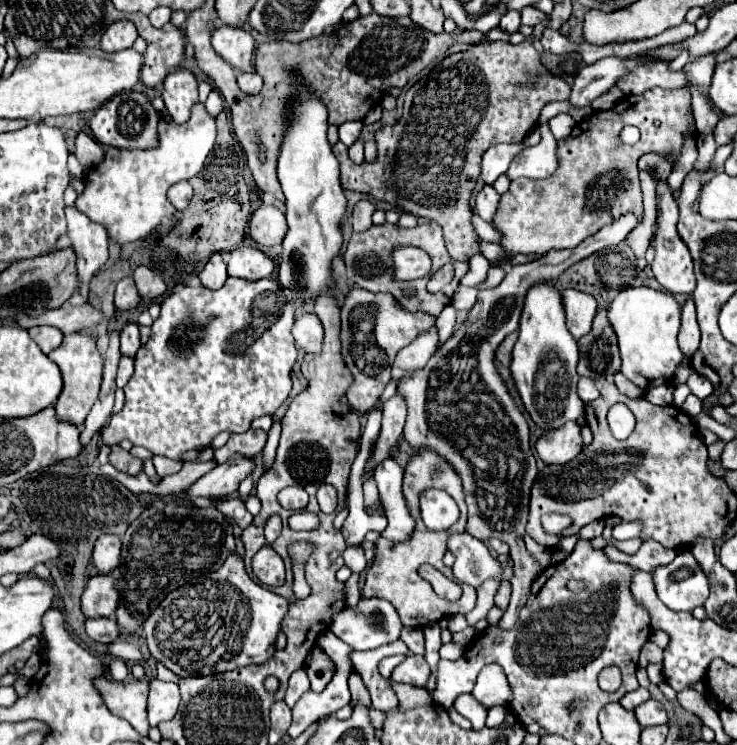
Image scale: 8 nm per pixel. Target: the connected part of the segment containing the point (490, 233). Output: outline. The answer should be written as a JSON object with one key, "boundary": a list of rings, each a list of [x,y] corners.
{"boundary":[[[474,214],[474,228],[476,228],[476,232],[478,232],[478,236],[480,236],[482,240],[498,242],[498,244],[500,244],[502,234],[498,234],[498,228],[490,226],[490,222],[484,222],[484,220],[482,220],[482,218],[478,218],[476,214]]]}

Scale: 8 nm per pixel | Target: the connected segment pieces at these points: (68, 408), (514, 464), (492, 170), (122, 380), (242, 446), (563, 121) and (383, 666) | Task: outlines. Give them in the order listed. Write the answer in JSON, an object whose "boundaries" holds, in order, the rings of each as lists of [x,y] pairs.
{"boundaries":[[[[74,332],[74,334],[66,336],[62,346],[58,346],[58,350],[50,352],[48,358],[58,364],[60,372],[62,372],[62,380],[64,380],[64,388],[62,388],[62,392],[58,396],[58,402],[56,402],[58,420],[70,422],[74,426],[84,424],[90,408],[98,400],[100,382],[102,382],[102,364],[104,364],[104,360],[102,360],[100,352],[96,350],[96,340],[92,340],[86,334]]],[[[624,214],[618,222],[604,226],[576,248],[550,250],[538,260],[512,266],[496,288],[482,290],[478,294],[478,302],[470,310],[466,322],[456,328],[450,340],[430,358],[424,370],[418,370],[412,378],[402,378],[398,384],[398,394],[404,398],[408,408],[402,438],[416,452],[422,448],[434,450],[456,470],[456,474],[462,478],[466,504],[470,508],[476,510],[476,506],[472,506],[476,500],[488,500],[492,504],[498,500],[496,528],[492,524],[492,512],[488,512],[486,520],[470,516],[466,530],[480,540],[496,536],[506,542],[510,546],[514,566],[518,566],[514,568],[514,578],[510,580],[510,606],[502,620],[496,624],[502,630],[514,628],[518,622],[518,612],[530,594],[530,586],[540,574],[540,566],[524,546],[526,522],[530,514],[530,488],[538,476],[538,468],[528,444],[528,424],[518,406],[508,396],[506,386],[494,368],[494,352],[498,344],[518,328],[526,292],[532,286],[554,282],[564,270],[582,258],[588,258],[606,246],[620,244],[636,224],[638,222],[634,214]]],[[[498,144],[498,146],[492,146],[490,150],[484,152],[482,156],[482,174],[480,178],[486,182],[486,184],[492,184],[500,174],[504,174],[514,158],[514,154],[518,154],[522,150],[522,144]]],[[[122,356],[120,358],[120,366],[118,366],[118,376],[116,376],[116,386],[118,388],[126,386],[126,382],[132,376],[132,370],[134,370],[134,360],[128,358],[128,356]]],[[[250,428],[244,434],[232,434],[230,440],[222,448],[214,450],[214,456],[216,456],[216,460],[220,464],[228,462],[236,454],[240,454],[244,458],[256,458],[262,452],[266,440],[268,440],[268,432],[266,430]]],[[[564,112],[562,118],[554,116],[552,120],[548,120],[548,126],[550,126],[550,132],[554,134],[556,140],[566,140],[570,136],[572,128],[576,126],[576,120],[568,112]]],[[[388,656],[388,658],[384,658],[384,660],[378,664],[380,674],[382,674],[384,678],[390,678],[392,670],[394,670],[402,660],[404,660],[404,656]]]]}

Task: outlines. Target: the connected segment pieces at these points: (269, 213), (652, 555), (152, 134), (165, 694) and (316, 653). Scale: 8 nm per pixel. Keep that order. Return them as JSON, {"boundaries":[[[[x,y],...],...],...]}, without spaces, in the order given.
{"boundaries":[[[[262,204],[250,218],[248,234],[260,246],[280,244],[284,240],[286,232],[288,232],[288,224],[286,224],[284,212],[280,208],[276,208],[276,206]]],[[[648,538],[642,542],[642,548],[634,556],[626,558],[626,562],[650,572],[650,570],[654,570],[654,566],[670,564],[674,558],[676,558],[674,550],[664,548],[664,546],[660,546],[660,542],[654,542],[652,538]]],[[[122,92],[116,94],[114,98],[110,98],[110,102],[106,102],[104,106],[100,106],[92,120],[90,120],[90,128],[92,134],[98,142],[108,144],[108,146],[118,146],[118,148],[150,148],[158,144],[156,138],[156,124],[158,124],[160,114],[152,108],[150,100],[140,94],[140,92]]],[[[152,680],[148,690],[148,722],[150,726],[158,726],[164,720],[174,718],[180,706],[180,688],[174,682]]],[[[316,646],[316,648],[310,652],[310,658],[306,658],[304,670],[308,672],[312,690],[322,692],[322,690],[326,688],[326,684],[330,682],[330,678],[334,676],[334,670],[336,670],[336,668],[334,668],[334,662]]]]}

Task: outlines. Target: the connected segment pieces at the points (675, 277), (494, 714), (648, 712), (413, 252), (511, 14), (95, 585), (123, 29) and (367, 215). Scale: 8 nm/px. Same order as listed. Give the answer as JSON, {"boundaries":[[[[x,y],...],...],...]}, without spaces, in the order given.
{"boundaries":[[[[666,182],[658,184],[658,232],[656,232],[656,258],[652,262],[652,272],[656,280],[670,292],[670,294],[692,294],[696,288],[696,278],[692,270],[692,258],[688,246],[682,242],[678,230],[678,204],[672,198]]],[[[494,706],[492,710],[488,710],[488,720],[486,720],[486,726],[498,726],[500,722],[504,722],[506,718],[506,708],[504,706]]],[[[648,700],[644,704],[640,704],[636,710],[634,710],[638,722],[642,728],[648,728],[648,726],[660,726],[660,724],[666,724],[668,718],[666,718],[666,710],[660,702],[656,700]]],[[[394,246],[390,252],[394,260],[394,280],[416,280],[430,274],[430,256],[416,246]]],[[[508,10],[502,20],[500,20],[500,28],[506,32],[506,34],[514,34],[518,32],[520,28],[520,12],[518,10]]],[[[106,574],[92,576],[86,582],[82,594],[82,612],[84,616],[112,616],[118,606],[118,590],[114,588],[114,580]]],[[[116,20],[104,32],[100,40],[100,48],[106,52],[118,52],[118,50],[130,48],[136,38],[138,38],[136,26],[130,20]]],[[[366,200],[358,202],[354,212],[352,212],[352,224],[354,224],[354,232],[364,232],[372,226],[372,214],[374,214],[374,206]]]]}

